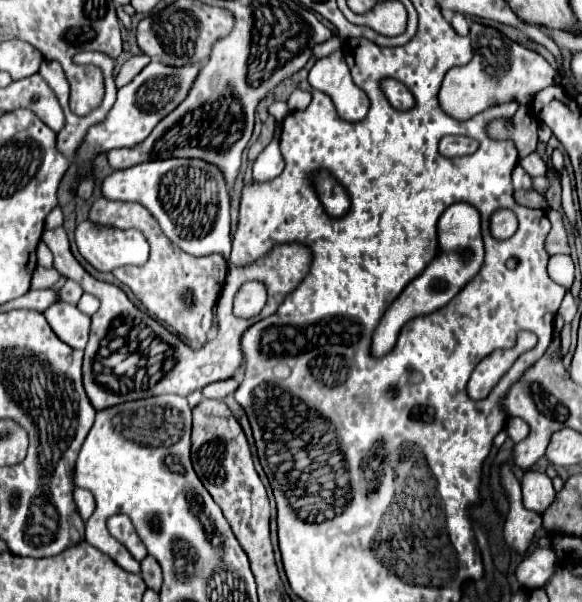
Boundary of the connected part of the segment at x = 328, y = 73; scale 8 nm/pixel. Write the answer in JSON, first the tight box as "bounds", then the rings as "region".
{"bounds":[309,49,369,122],"region":[[[339,49],[325,58],[319,58],[309,70],[309,84],[333,98],[337,114],[343,120],[359,122],[369,112],[367,94],[351,80],[345,54]]]}

